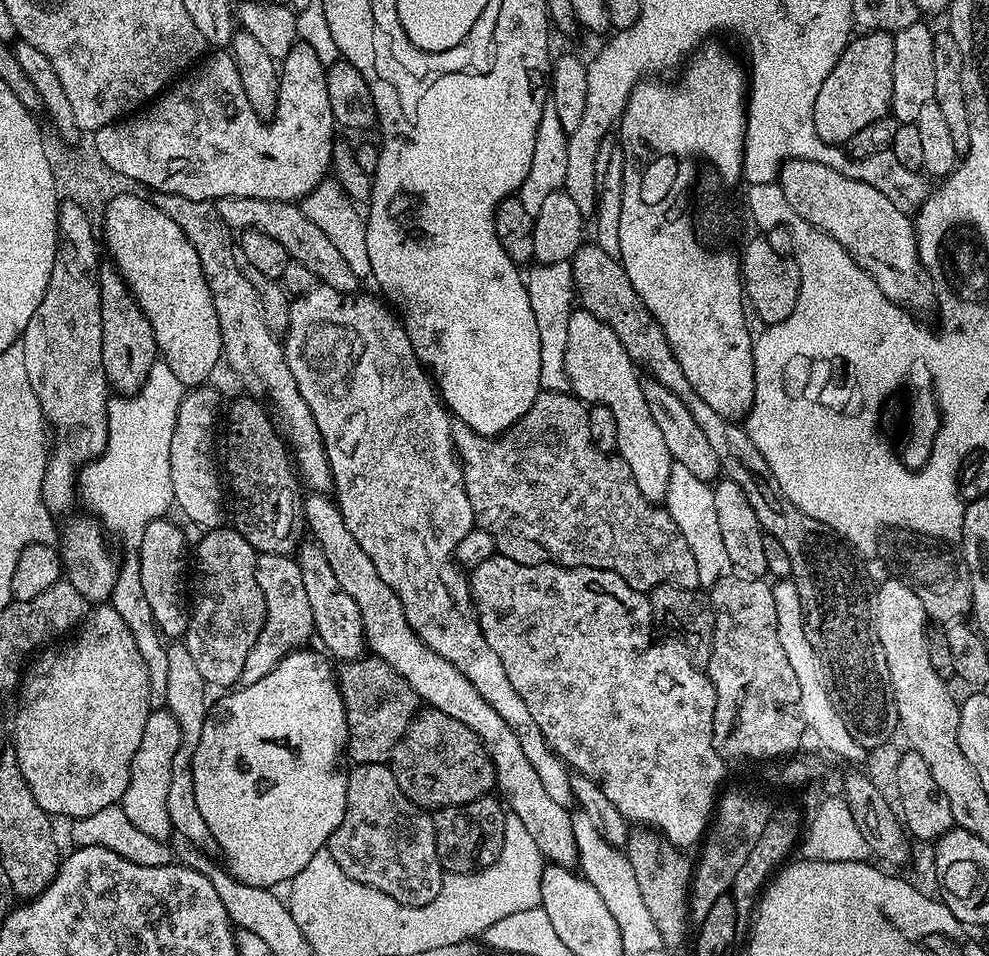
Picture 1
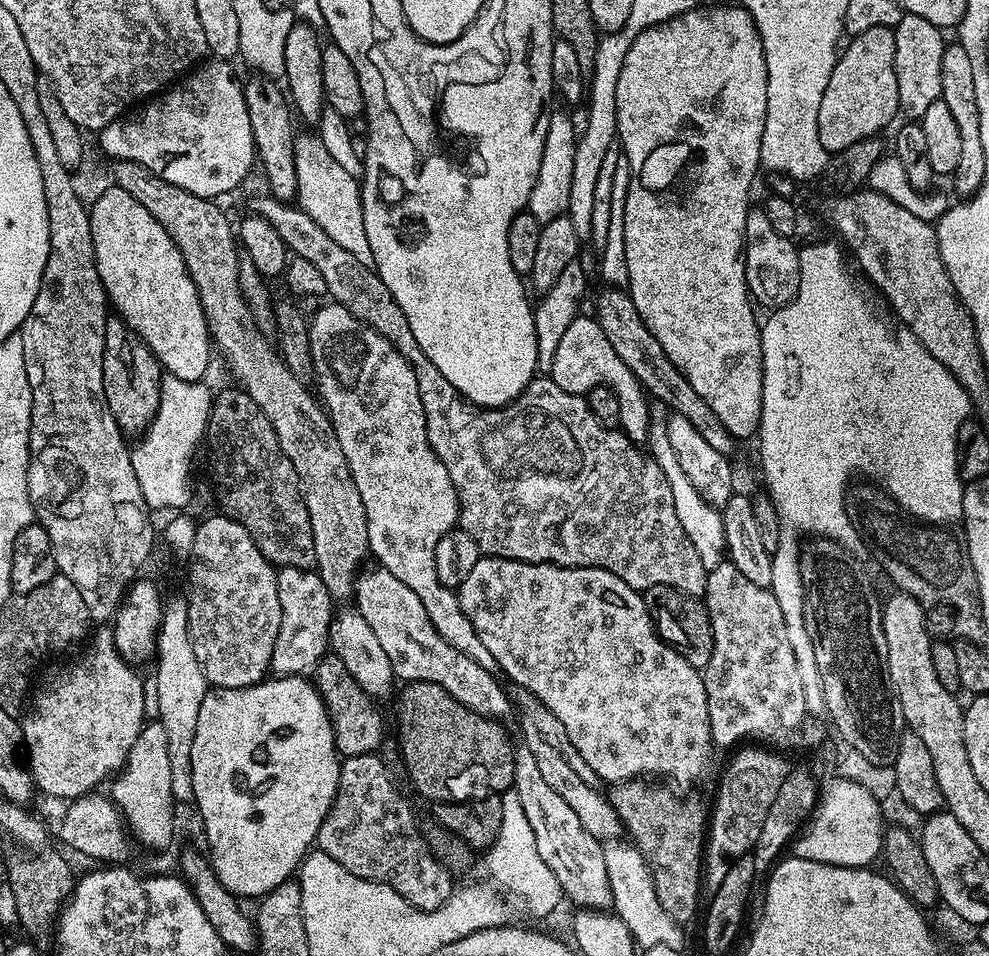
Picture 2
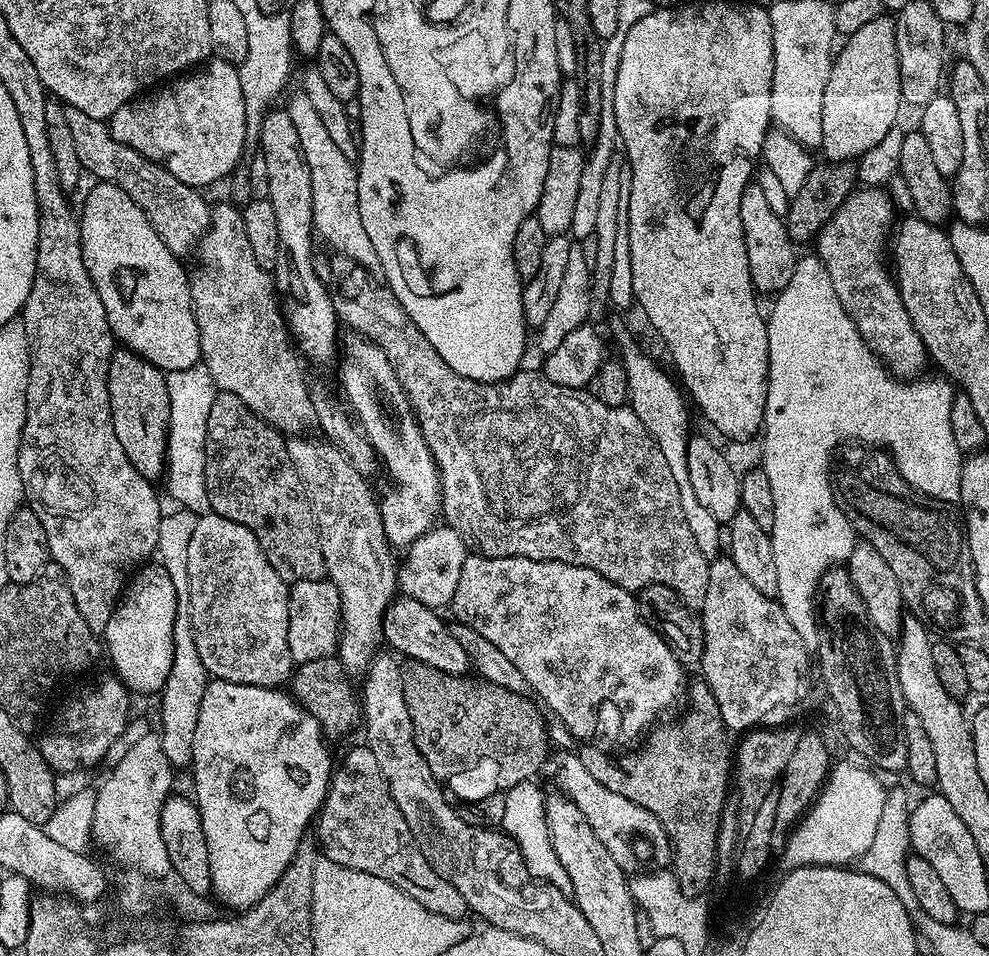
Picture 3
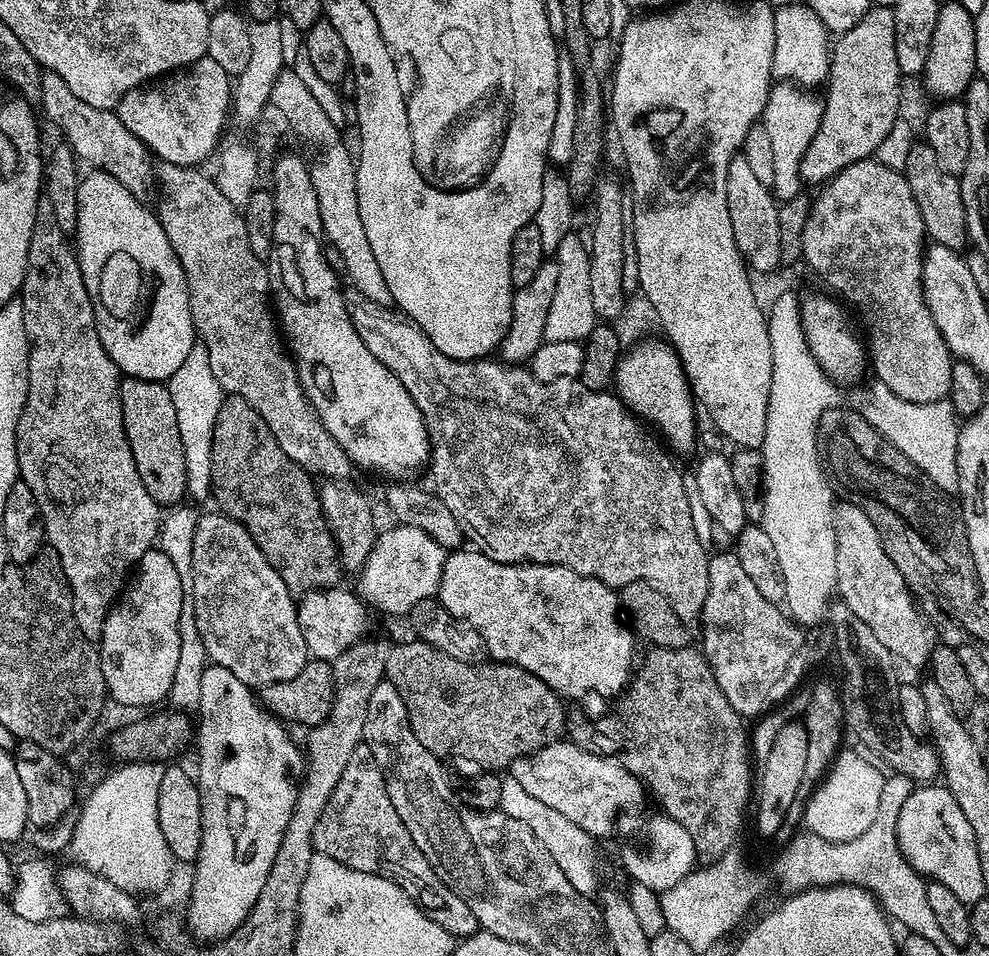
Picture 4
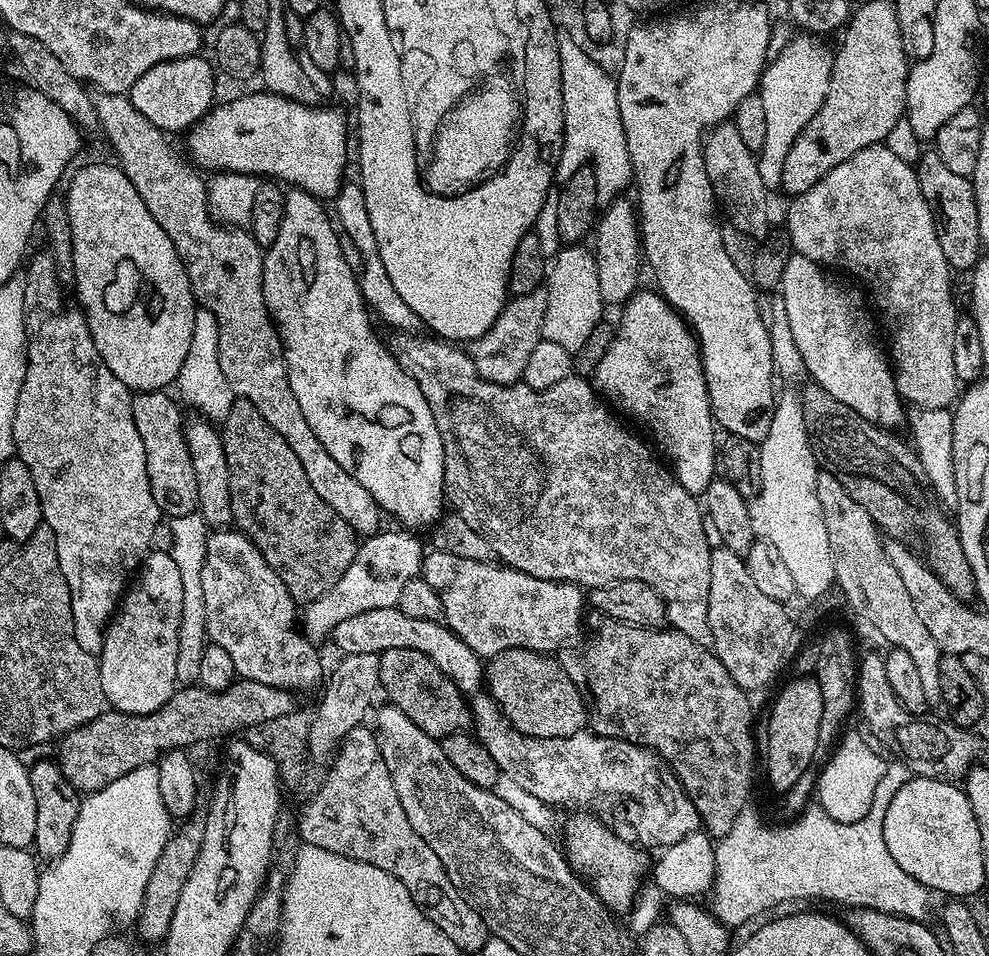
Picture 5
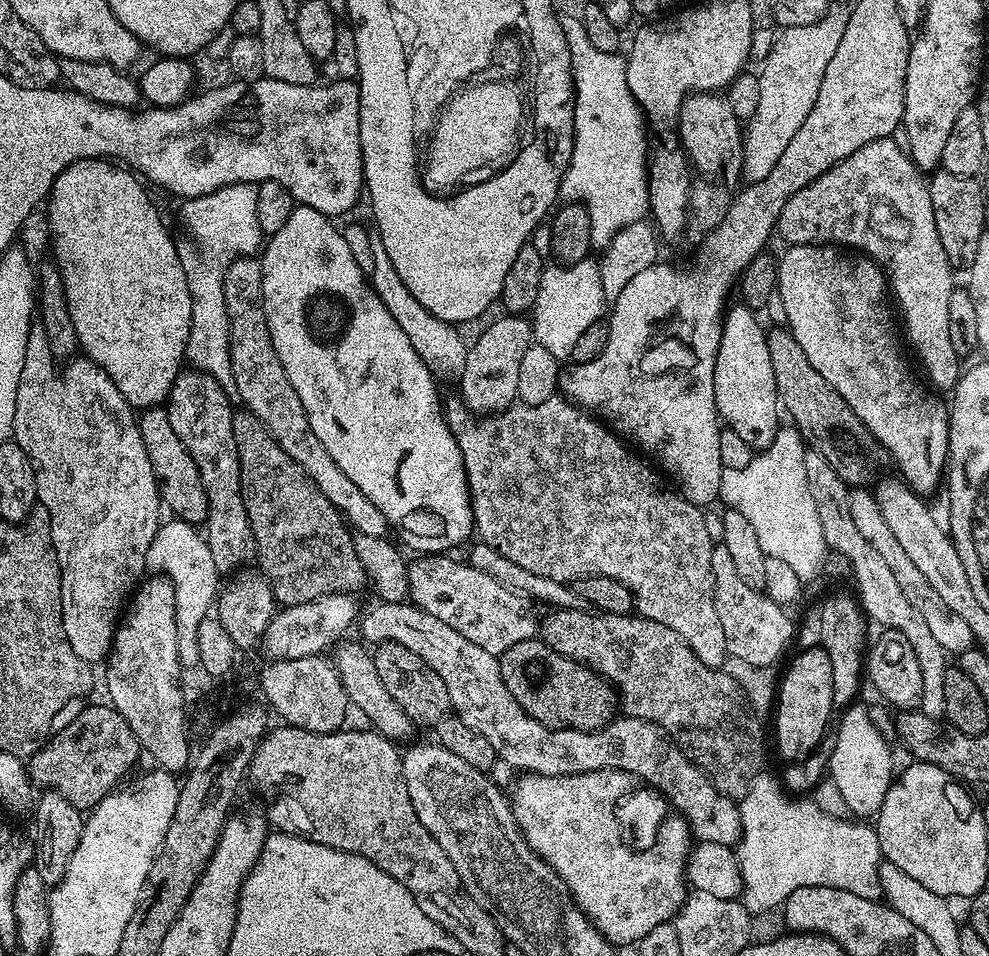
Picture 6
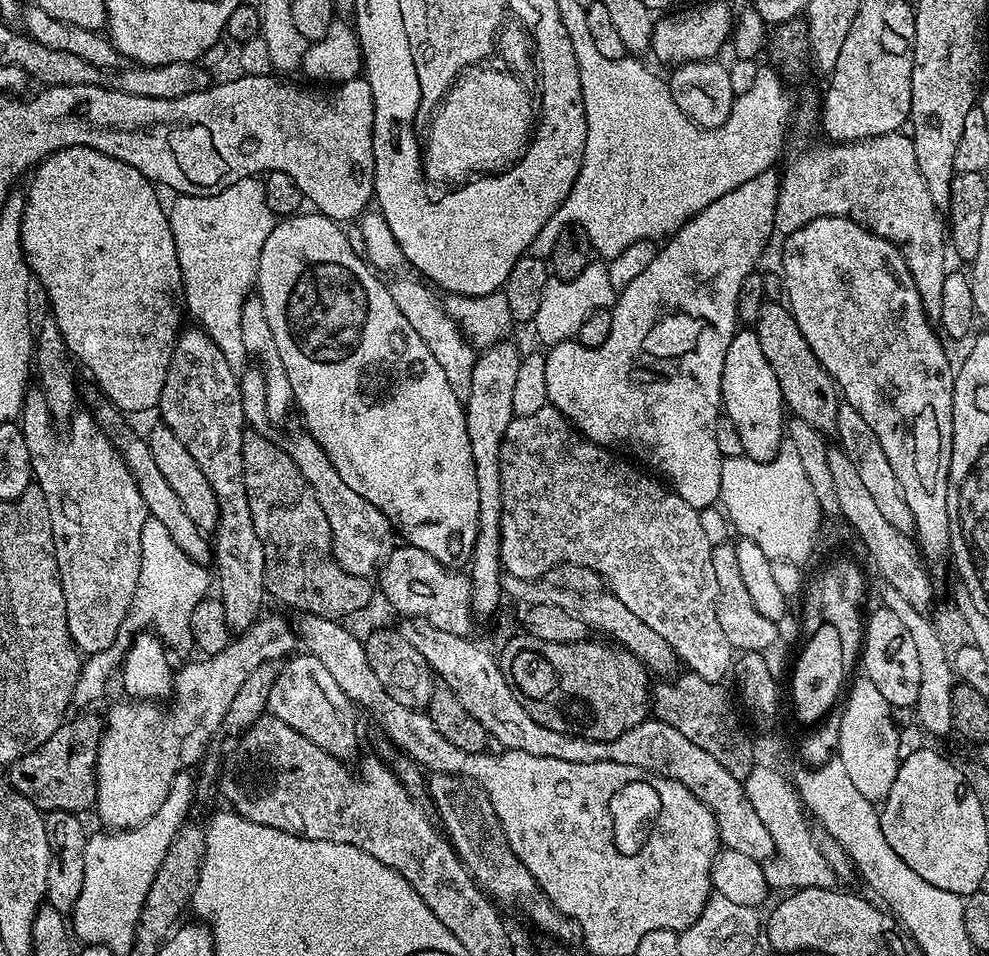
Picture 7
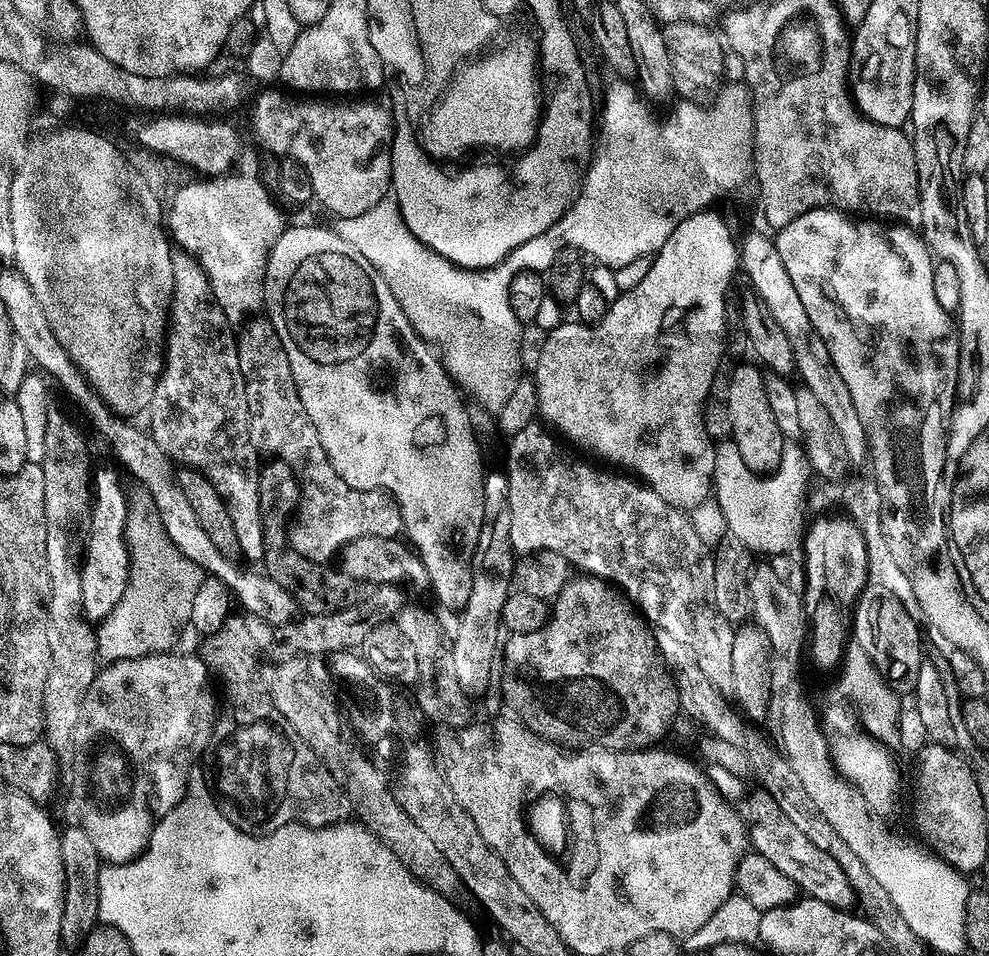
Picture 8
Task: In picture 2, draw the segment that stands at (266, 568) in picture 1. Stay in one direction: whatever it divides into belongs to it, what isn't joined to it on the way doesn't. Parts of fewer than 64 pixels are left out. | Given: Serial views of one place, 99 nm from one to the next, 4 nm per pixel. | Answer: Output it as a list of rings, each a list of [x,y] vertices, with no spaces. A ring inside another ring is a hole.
[[[282,568],[276,573],[278,602],[282,606],[282,626],[274,644],[273,677],[304,676],[311,673],[329,651],[328,631],[334,615],[334,599],[326,590],[319,572],[311,568]]]

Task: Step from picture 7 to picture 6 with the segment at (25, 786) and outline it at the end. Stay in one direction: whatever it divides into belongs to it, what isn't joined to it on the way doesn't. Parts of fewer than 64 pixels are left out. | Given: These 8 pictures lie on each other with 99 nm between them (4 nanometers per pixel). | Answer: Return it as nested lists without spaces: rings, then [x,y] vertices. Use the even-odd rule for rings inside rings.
[[[89,703],[66,730],[55,733],[26,760],[28,776],[37,789],[58,792],[81,810],[100,805],[142,756],[140,739],[130,730],[126,718],[111,703],[103,703]]]

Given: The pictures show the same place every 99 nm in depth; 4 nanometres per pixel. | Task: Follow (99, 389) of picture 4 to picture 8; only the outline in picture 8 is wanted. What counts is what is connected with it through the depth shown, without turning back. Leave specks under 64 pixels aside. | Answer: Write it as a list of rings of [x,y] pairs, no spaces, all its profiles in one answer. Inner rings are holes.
[[[106,472],[94,476],[94,499],[87,525],[88,544],[82,548],[80,577],[82,578],[82,604],[84,616],[89,622],[102,622],[118,606],[128,585],[130,557],[128,541],[124,539],[124,526],[128,520],[130,500],[116,488],[117,480]]]

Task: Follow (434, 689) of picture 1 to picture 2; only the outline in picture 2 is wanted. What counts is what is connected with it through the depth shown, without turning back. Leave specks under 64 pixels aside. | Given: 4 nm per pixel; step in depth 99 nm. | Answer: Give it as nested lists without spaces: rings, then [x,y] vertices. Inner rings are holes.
[[[371,566],[357,577],[354,590],[354,607],[366,618],[370,630],[378,637],[386,658],[390,658],[390,666],[397,678],[404,682],[421,680],[434,682],[446,690],[462,706],[474,710],[478,714],[488,716],[492,720],[507,721],[507,716],[514,712],[513,701],[509,693],[504,693],[502,685],[496,681],[496,672],[486,670],[474,662],[462,650],[456,650],[434,630],[434,622],[430,622],[430,614],[426,614],[426,606],[418,599],[418,594],[406,586],[406,582],[394,578],[390,570],[379,566]],[[520,746],[515,749],[514,778],[512,788],[518,794],[518,802],[522,802],[522,810],[526,810],[526,819],[530,822],[530,830],[534,830],[534,842],[538,842],[538,854],[542,854],[542,862],[554,870],[554,878],[558,878],[560,891],[568,896],[580,908],[608,910],[613,907],[610,894],[610,878],[606,878],[604,847],[593,833],[582,826],[578,814],[570,810],[566,798],[553,790],[542,779],[538,770],[538,762],[534,762],[534,754]]]

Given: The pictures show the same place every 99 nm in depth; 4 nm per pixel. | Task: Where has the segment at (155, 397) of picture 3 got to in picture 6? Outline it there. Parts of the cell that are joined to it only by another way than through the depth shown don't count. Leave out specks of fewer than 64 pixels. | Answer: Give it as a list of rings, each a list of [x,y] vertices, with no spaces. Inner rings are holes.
[[[164,406],[145,408],[139,413],[138,423],[142,442],[146,446],[146,458],[150,458],[150,466],[154,470],[156,485],[160,491],[163,507],[173,512],[173,517],[184,522],[203,522],[208,516],[206,490],[202,486],[202,474],[198,474],[198,466],[194,466],[194,458],[182,446],[178,434],[174,434],[174,426],[170,426],[168,409]]]

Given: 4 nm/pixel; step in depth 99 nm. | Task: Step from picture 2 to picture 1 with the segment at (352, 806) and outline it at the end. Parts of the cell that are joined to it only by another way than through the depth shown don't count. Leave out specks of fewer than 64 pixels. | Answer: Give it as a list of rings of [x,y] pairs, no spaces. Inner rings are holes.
[[[387,763],[357,764],[348,772],[346,814],[342,818],[338,830],[334,830],[334,834],[330,834],[330,838],[326,845],[326,851],[334,858],[334,862],[338,862],[338,866],[342,866],[342,870],[346,870],[346,874],[350,874],[350,878],[354,878],[354,882],[362,882],[366,886],[370,886],[374,890],[378,890],[382,894],[386,894],[390,898],[394,898],[397,902],[405,904],[406,906],[426,906],[430,902],[434,902],[434,898],[438,898],[440,887],[445,878],[445,873],[440,866],[438,850],[436,849],[436,831],[434,830],[432,816],[429,815],[425,809],[419,808],[414,802],[410,802],[410,798],[406,798],[406,794],[402,794],[402,790],[394,778],[391,767],[389,767]]]

